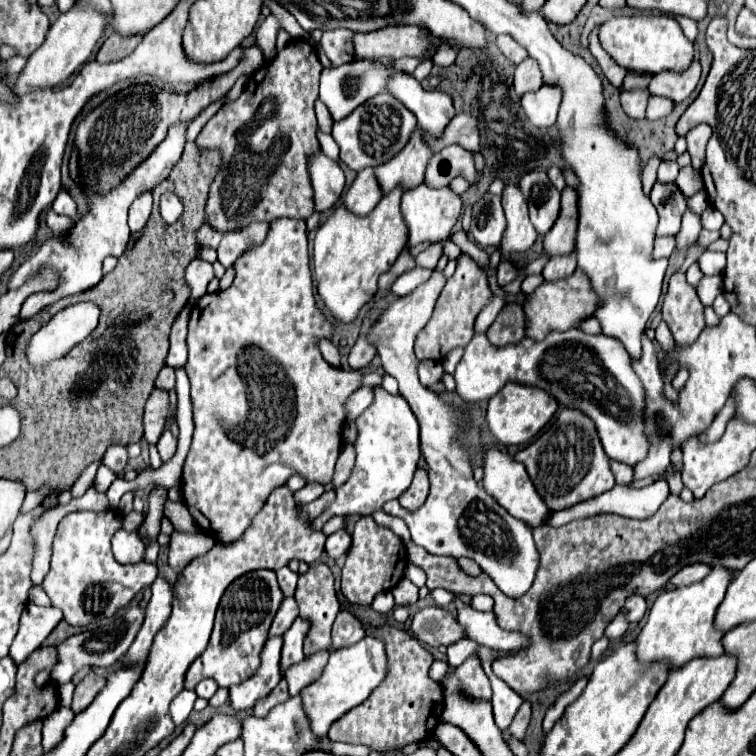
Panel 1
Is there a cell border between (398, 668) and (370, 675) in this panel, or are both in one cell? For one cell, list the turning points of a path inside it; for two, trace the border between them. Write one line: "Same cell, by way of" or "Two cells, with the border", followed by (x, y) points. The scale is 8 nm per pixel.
Two cells, with the border (339, 720), (342, 716), (347, 715), (349, 711), (363, 704), (373, 691), (378, 690), (388, 673), (385, 642), (368, 632)

